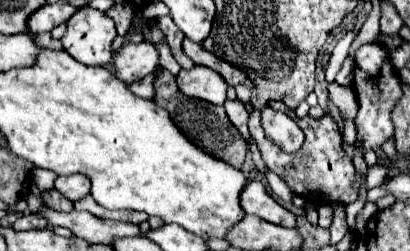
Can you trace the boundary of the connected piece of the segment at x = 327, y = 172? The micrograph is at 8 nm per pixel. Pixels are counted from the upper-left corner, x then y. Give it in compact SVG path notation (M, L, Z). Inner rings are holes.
M278 102L278 112L288 114L306 134L304 146L294 152L294 154L286 154L282 152L262 130L260 126L260 112L252 110L248 126L250 126L250 134L268 166L268 170L276 172L294 194L304 196L304 200L320 206L320 204L330 204L330 202L344 202L350 204L358 198L358 192L352 190L352 180L354 180L354 164L352 160L346 156L346 152L342 150L342 134L336 126L336 122L326 114L322 118L296 118L294 110L288 110L282 102Z

